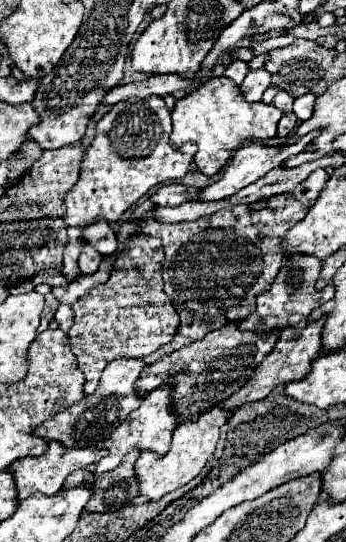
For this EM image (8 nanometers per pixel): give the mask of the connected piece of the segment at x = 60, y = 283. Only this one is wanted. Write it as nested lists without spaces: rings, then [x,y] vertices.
[[[41,271],[31,281],[35,285],[45,283],[50,285],[50,287],[66,287],[68,285],[68,281],[60,277],[60,271]]]

